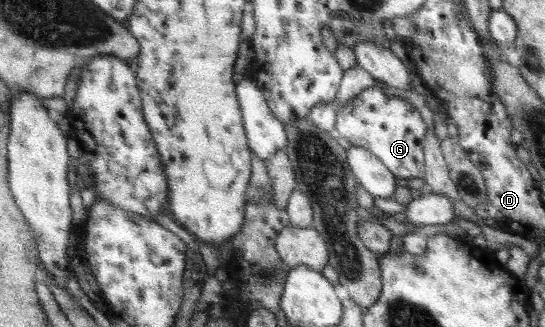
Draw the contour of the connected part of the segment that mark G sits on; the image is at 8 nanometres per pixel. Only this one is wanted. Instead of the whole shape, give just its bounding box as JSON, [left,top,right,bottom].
[334,84,427,179]

